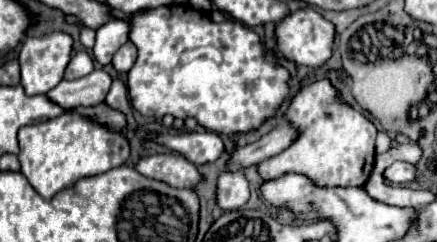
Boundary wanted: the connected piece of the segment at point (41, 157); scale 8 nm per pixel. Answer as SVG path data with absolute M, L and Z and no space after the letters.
M66 111L50 121L22 127L18 131L18 141L18 159L22 165L22 173L44 199L50 199L58 191L72 187L72 183L76 183L78 179L100 175L114 167L120 167L130 155L128 137L124 131L110 129L108 125L96 123L94 119L76 111Z

